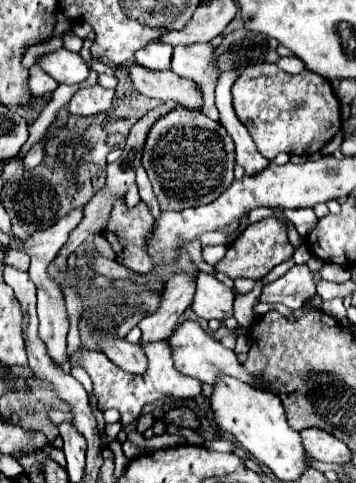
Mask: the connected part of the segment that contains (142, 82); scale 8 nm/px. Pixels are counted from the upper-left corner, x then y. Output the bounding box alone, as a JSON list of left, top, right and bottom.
[129,65,203,111]

